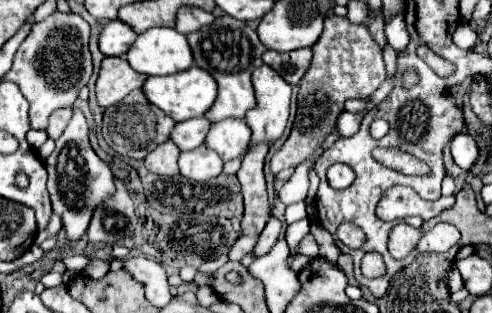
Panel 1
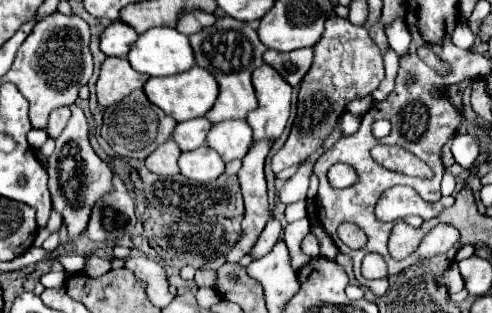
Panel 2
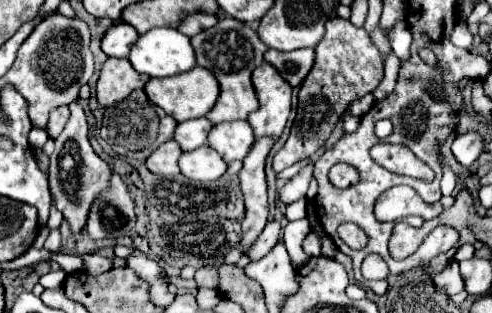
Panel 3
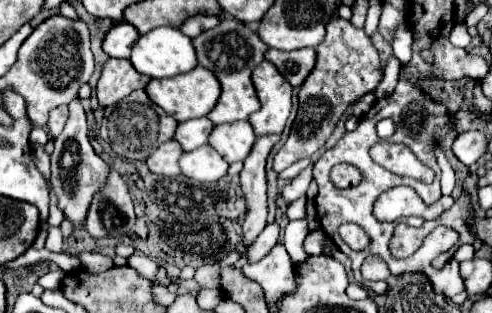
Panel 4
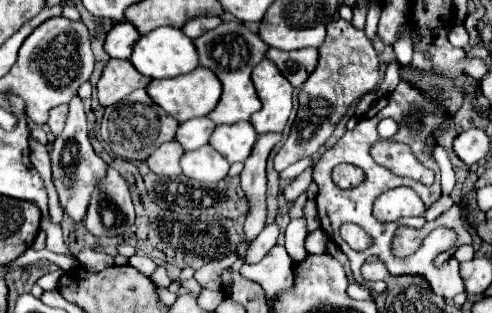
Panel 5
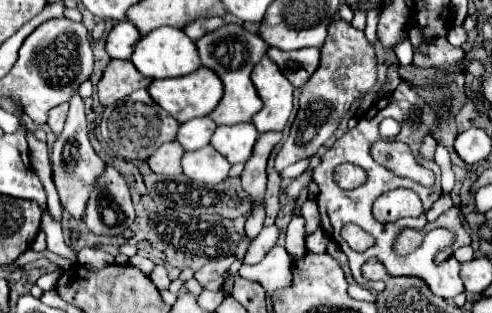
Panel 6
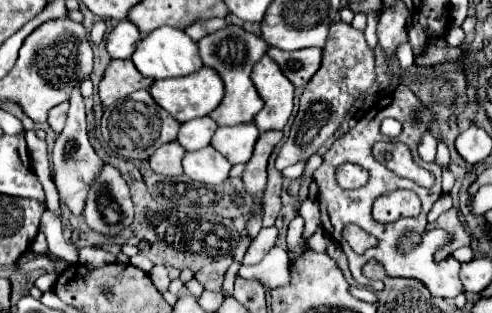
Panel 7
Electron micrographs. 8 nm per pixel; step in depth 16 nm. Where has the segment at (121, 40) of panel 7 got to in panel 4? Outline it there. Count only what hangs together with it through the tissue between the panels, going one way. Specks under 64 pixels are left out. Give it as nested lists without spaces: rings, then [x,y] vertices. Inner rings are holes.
[[[128,22],[114,24],[102,42],[102,50],[112,58],[128,58],[128,52],[132,50],[132,44],[138,40],[138,32]]]

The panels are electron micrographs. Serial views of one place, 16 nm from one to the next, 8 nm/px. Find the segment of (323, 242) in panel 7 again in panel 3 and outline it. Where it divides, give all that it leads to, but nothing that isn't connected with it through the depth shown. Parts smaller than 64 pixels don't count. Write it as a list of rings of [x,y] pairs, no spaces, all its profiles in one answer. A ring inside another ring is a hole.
[[[310,232],[304,240],[304,250],[308,256],[320,256],[320,240],[314,232]]]

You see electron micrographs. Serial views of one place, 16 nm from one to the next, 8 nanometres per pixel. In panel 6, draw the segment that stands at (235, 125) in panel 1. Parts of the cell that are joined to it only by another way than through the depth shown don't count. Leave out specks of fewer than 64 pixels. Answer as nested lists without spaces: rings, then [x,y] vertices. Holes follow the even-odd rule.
[[[240,122],[234,126],[218,126],[210,138],[210,144],[230,162],[246,162],[252,154],[252,146],[258,138],[258,132],[252,124]]]

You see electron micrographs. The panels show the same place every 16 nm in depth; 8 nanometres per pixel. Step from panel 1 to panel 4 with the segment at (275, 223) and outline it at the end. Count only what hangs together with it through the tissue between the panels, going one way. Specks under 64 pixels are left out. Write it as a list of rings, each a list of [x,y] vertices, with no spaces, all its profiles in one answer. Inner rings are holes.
[[[270,222],[266,224],[266,228],[262,230],[262,234],[256,238],[256,242],[248,248],[246,258],[248,262],[256,262],[260,260],[264,254],[268,254],[268,250],[274,248],[274,244],[278,242],[278,234],[280,234],[280,224],[278,222]]]

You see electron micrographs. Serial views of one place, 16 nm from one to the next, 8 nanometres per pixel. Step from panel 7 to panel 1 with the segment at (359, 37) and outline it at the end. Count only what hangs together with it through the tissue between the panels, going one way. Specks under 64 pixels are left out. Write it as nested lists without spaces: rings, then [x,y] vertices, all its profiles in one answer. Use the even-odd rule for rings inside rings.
[[[330,14],[324,20],[324,32],[312,46],[312,64],[300,80],[298,112],[292,132],[284,146],[272,156],[270,170],[278,174],[284,168],[294,168],[308,160],[324,138],[334,130],[336,116],[342,112],[348,98],[370,98],[386,80],[386,66],[382,60],[382,48],[374,42],[366,24],[352,24],[344,16]]]

